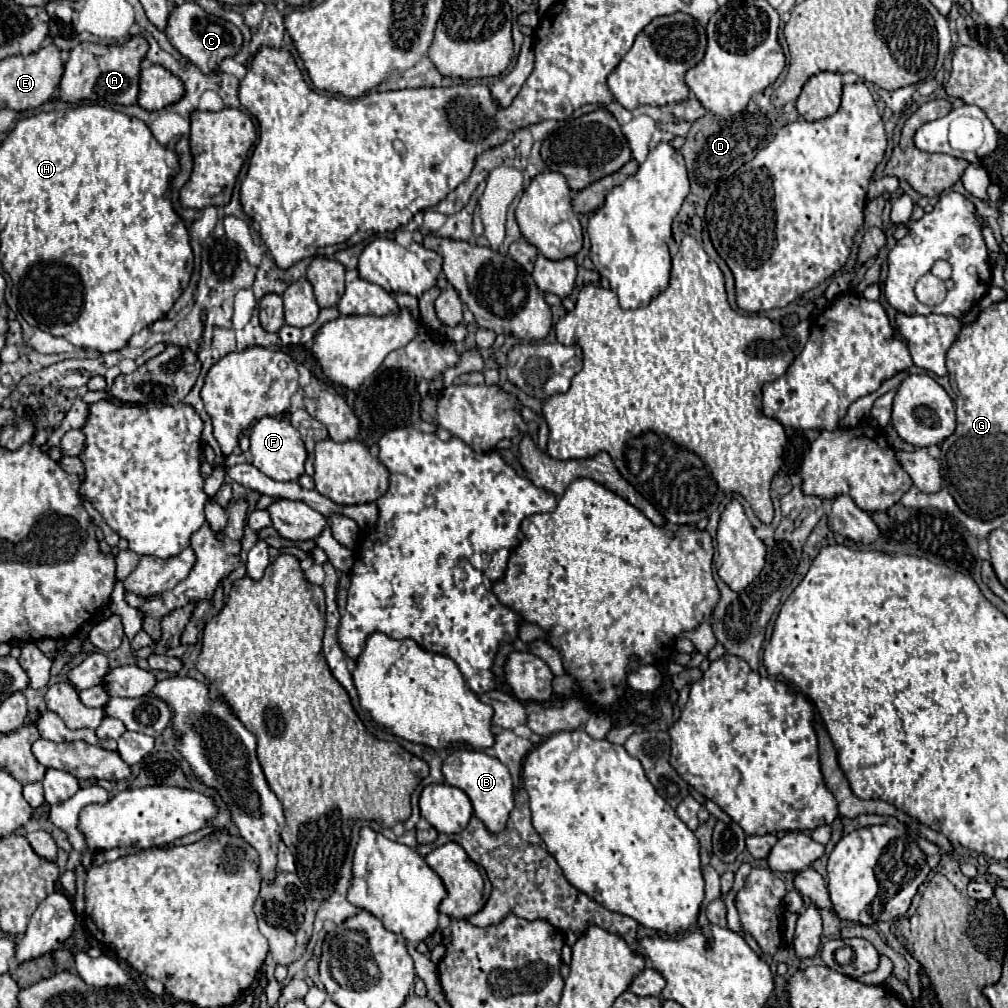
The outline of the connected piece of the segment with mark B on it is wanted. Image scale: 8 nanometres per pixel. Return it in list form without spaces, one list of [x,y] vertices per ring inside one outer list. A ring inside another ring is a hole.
[[[474,749],[454,751],[444,759],[442,775],[448,785],[462,789],[470,797],[474,815],[488,827],[488,831],[502,831],[504,829],[504,823],[508,821],[512,803],[514,803],[514,799],[512,799],[514,787],[512,787],[508,769],[496,757],[490,757],[484,751],[474,751]]]

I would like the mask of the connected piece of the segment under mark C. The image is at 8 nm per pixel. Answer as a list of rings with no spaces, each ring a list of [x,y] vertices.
[[[184,3],[184,5],[174,7],[174,11],[170,13],[170,19],[168,19],[166,35],[170,37],[170,43],[184,57],[188,57],[204,75],[216,73],[218,71],[218,65],[226,57],[234,57],[236,53],[240,53],[242,43],[244,43],[244,37],[242,37],[240,29],[236,25],[232,25],[226,19],[220,19],[220,17],[216,19],[216,17],[208,15],[196,3]]]

